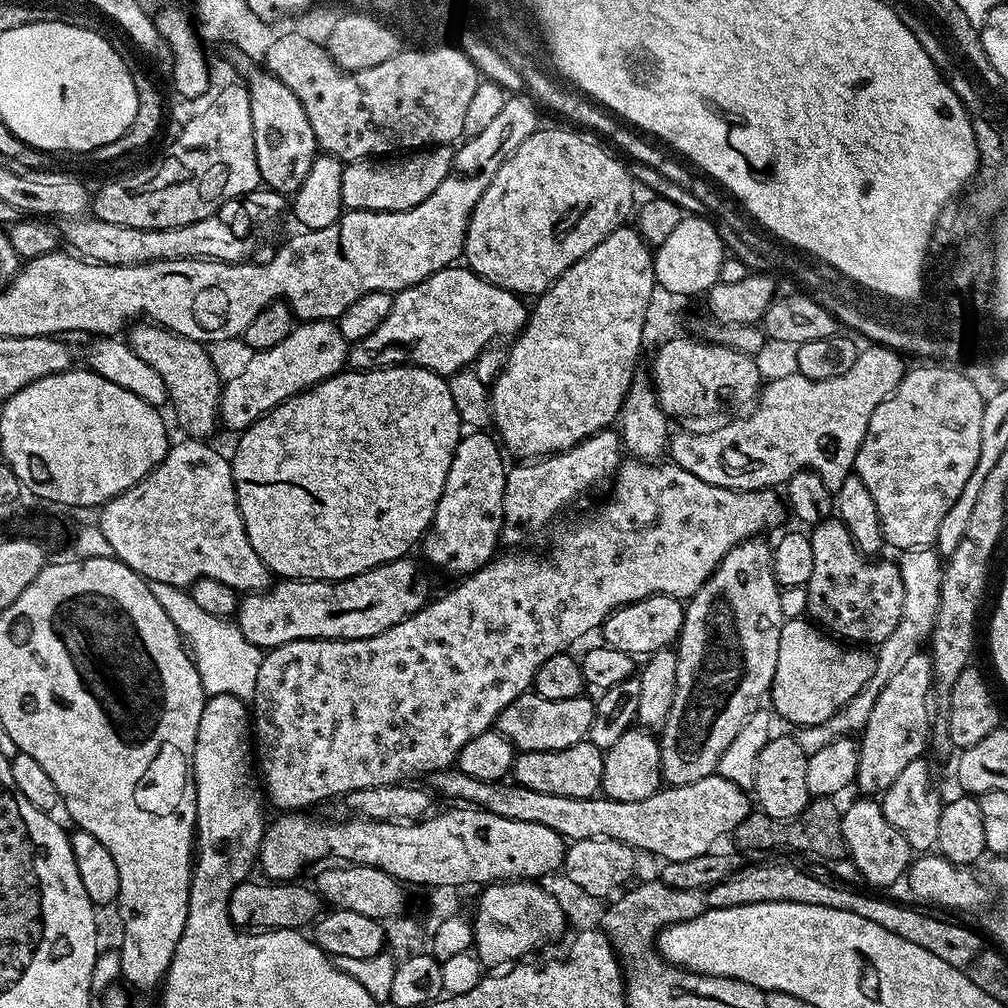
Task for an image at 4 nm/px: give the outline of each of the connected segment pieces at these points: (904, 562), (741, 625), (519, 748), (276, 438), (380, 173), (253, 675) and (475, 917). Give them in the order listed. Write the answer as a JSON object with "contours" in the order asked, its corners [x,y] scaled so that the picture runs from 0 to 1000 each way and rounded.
{"contours":[[[[928,543],[919,544],[898,544],[892,549],[891,559],[895,569],[895,613],[891,613],[891,621],[887,621],[887,629],[883,633],[876,635],[871,640],[871,650],[869,651],[869,668],[855,681],[855,685],[837,702],[832,702],[826,710],[819,712],[819,716],[811,718],[800,718],[789,723],[788,729],[792,740],[801,750],[812,748],[812,744],[816,744],[823,740],[823,736],[848,731],[856,726],[859,716],[863,712],[863,704],[867,704],[867,696],[871,688],[877,684],[877,678],[882,675],[903,653],[903,649],[914,646],[913,639],[922,634],[925,630],[925,622],[931,609],[933,600],[933,586],[935,585],[935,573],[937,572],[937,560],[935,553]]],[[[758,534],[737,536],[734,540],[729,540],[720,550],[720,554],[716,554],[716,558],[708,565],[708,569],[704,569],[702,576],[682,596],[679,604],[679,620],[675,626],[674,636],[669,643],[673,653],[669,700],[665,700],[665,712],[661,712],[658,723],[653,730],[655,736],[655,769],[660,779],[684,778],[685,776],[692,776],[692,772],[707,769],[716,748],[720,748],[720,740],[724,740],[724,736],[728,736],[728,728],[732,728],[732,724],[736,724],[736,720],[746,711],[747,706],[755,701],[754,693],[757,690],[759,693],[763,689],[768,665],[772,661],[772,629],[779,616],[776,609],[776,597],[774,596],[775,582],[770,578],[770,570],[766,564],[766,546],[767,541],[761,540]]],[[[531,685],[520,687],[492,713],[491,725],[498,727],[513,747],[541,746],[542,744],[562,744],[562,740],[569,740],[580,733],[585,724],[585,716],[589,716],[590,697],[576,688],[569,692],[558,692],[558,696],[550,696],[546,692],[538,692]]],[[[398,361],[392,365],[369,365],[366,369],[342,367],[272,403],[272,407],[237,430],[234,449],[228,452],[236,506],[244,522],[244,534],[248,534],[248,542],[252,542],[252,550],[260,554],[267,568],[287,575],[342,575],[368,563],[402,555],[408,549],[405,547],[420,537],[421,529],[429,520],[431,506],[438,494],[442,470],[446,470],[446,458],[457,432],[458,422],[454,407],[450,407],[450,395],[446,395],[443,376],[434,369],[411,365],[408,361]]],[[[430,145],[420,149],[409,149],[404,153],[394,154],[392,157],[366,157],[363,159],[350,159],[342,162],[339,173],[339,196],[340,205],[355,210],[402,210],[415,200],[423,200],[431,188],[438,182],[438,177],[446,173],[448,168],[449,148],[444,145]]],[[[147,576],[149,589],[169,609],[169,617],[179,626],[180,632],[188,644],[190,656],[194,659],[196,673],[206,690],[228,688],[232,692],[246,696],[252,688],[256,673],[256,661],[260,661],[262,647],[252,641],[240,629],[238,622],[229,614],[207,609],[192,598],[189,586],[186,583],[169,581],[165,577]]],[[[510,873],[507,875],[493,875],[486,877],[475,882],[476,890],[472,893],[472,906],[467,906],[466,912],[468,915],[468,936],[470,938],[470,947],[477,957],[484,958],[484,956],[500,956],[496,958],[504,958],[509,954],[516,954],[521,951],[520,948],[523,944],[532,944],[539,937],[544,937],[547,933],[552,933],[560,925],[560,919],[562,920],[562,912],[558,900],[550,893],[550,891],[540,882],[539,876],[529,875],[526,873]]]]}

